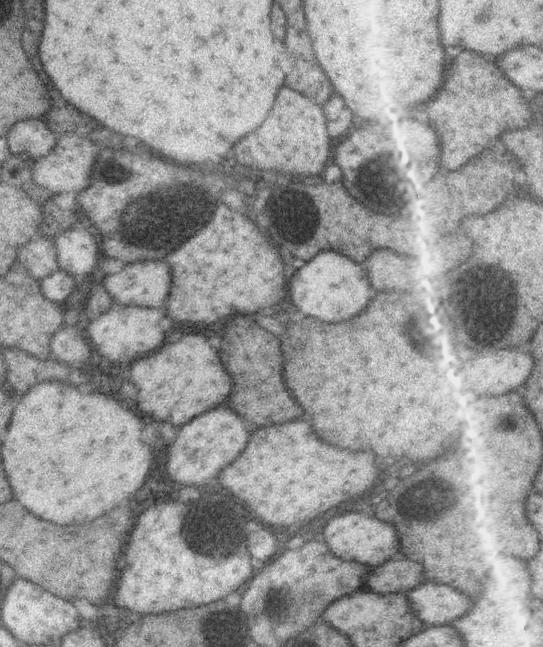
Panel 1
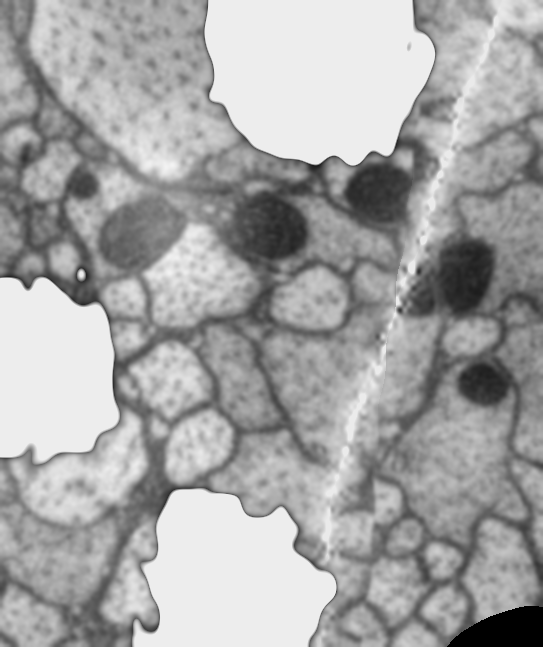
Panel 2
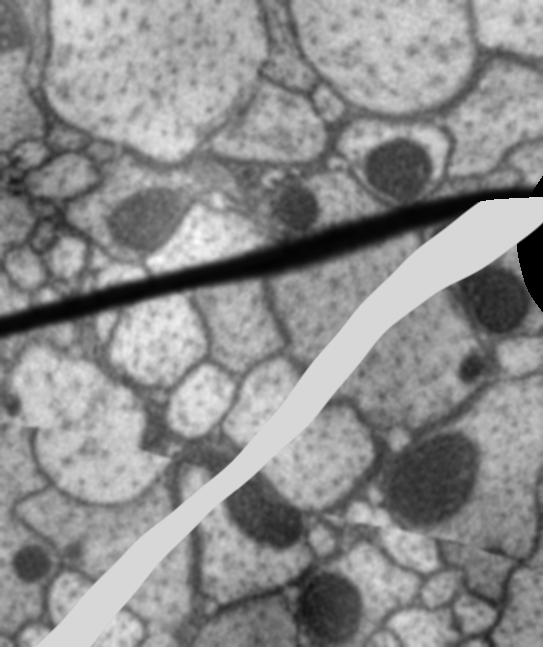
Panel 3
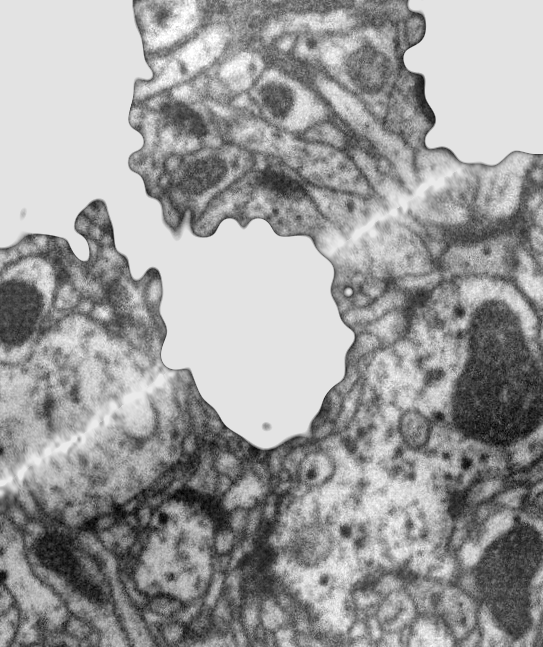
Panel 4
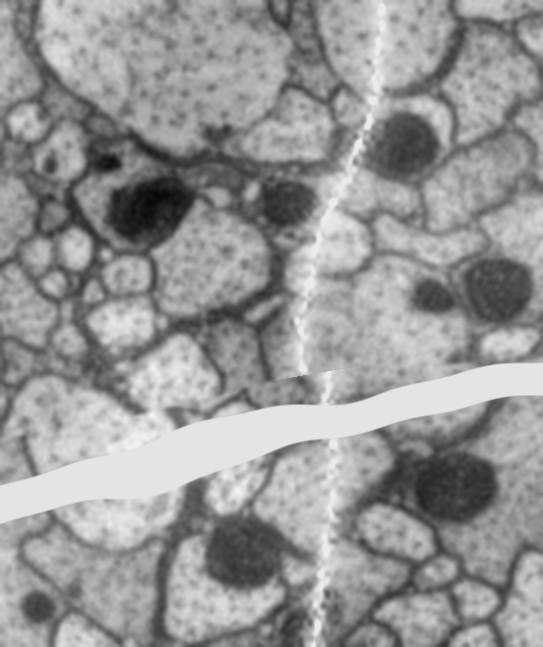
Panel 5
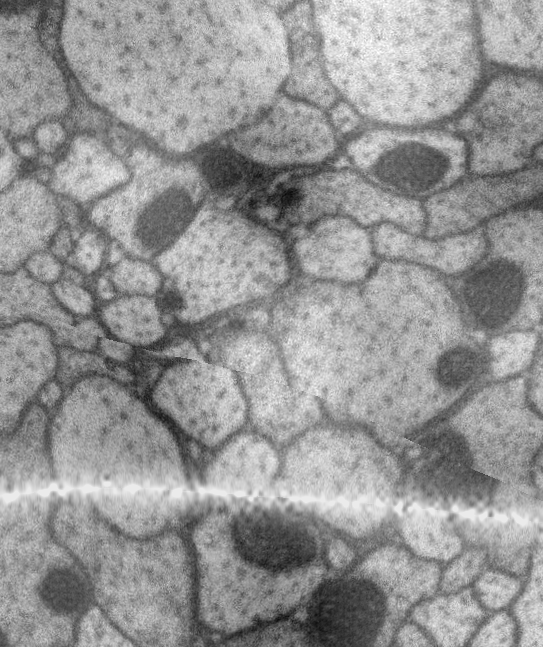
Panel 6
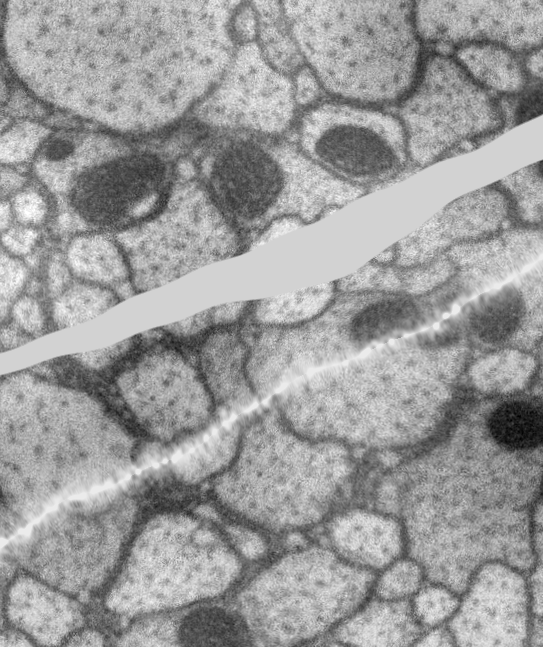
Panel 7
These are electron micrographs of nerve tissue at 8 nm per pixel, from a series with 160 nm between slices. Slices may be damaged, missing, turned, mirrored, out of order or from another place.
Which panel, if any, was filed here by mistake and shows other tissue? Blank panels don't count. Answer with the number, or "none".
4

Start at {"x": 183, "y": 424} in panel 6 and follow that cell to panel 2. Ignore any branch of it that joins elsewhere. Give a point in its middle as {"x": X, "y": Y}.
{"x": 173, "y": 377}

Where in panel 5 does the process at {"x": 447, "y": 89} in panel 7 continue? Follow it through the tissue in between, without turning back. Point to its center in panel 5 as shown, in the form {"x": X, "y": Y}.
{"x": 489, "y": 69}

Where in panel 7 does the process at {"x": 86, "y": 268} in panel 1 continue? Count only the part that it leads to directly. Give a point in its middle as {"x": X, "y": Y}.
{"x": 31, "y": 209}

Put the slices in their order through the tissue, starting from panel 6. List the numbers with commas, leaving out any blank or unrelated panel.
6, 3, 5, 1, 2, 7

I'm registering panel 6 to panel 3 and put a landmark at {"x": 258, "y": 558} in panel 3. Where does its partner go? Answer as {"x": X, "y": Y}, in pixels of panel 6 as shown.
{"x": 249, "y": 587}

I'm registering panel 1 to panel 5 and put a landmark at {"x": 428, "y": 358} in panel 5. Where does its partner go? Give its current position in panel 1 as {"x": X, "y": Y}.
{"x": 446, "y": 401}

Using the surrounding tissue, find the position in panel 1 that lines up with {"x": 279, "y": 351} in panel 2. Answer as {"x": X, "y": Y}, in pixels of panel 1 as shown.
{"x": 286, "y": 340}

